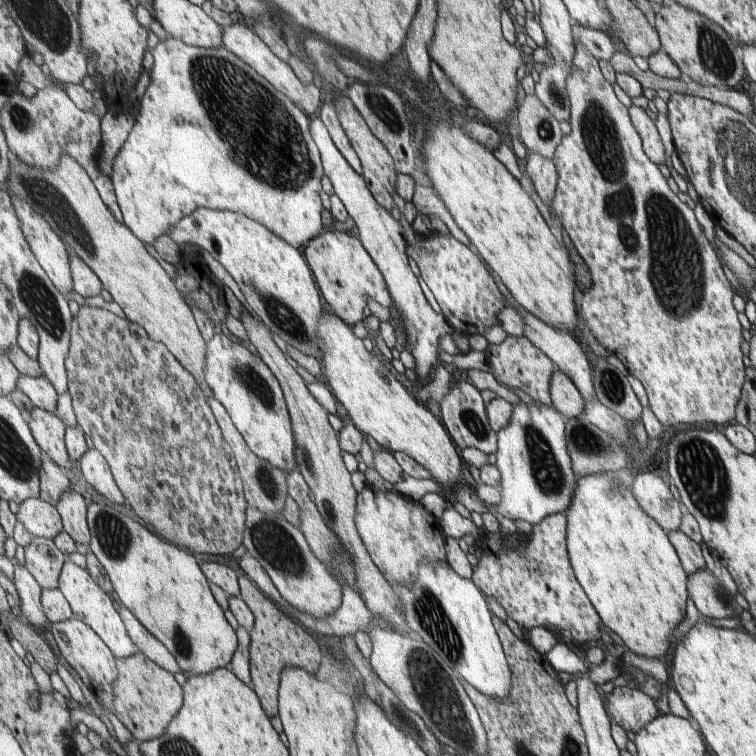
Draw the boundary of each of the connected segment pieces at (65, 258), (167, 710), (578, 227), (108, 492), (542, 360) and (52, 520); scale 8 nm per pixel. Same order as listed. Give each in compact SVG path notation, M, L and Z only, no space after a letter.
M13 198L31 250L50 275L55 286L65 295L74 290L70 253L64 240L52 229L51 223L22 198Z
M141 651L126 659L118 659L119 678L114 683L117 716L140 743L163 736L184 705L184 686L171 671L153 662Z
M583 43L576 46L576 57L574 58L574 69L568 80L568 91L571 99L572 113L570 118L570 133L563 137L557 152L553 158L558 168L559 180L556 192L556 200L553 201L554 216L559 219L559 223L569 234L576 250L585 260L592 284L590 290L582 293L581 312L582 325L586 326L593 334L594 338L621 360L625 368L631 375L635 376L644 386L650 408L654 416L664 426L675 426L676 424L725 424L734 418L735 405L739 403L739 390L743 384L743 364L741 364L741 326L737 322L737 314L733 310L733 292L729 288L727 278L723 276L721 264L707 242L701 226L697 224L693 210L687 208L679 198L677 193L673 194L663 178L664 168L655 164L646 153L643 146L642 135L630 115L630 108L627 108L615 94L615 88L605 78L602 67L598 59Z
M97 448L87 449L80 460L80 470L85 480L89 480L100 494L117 504L127 504L126 496L116 483L109 461Z
M508 335L502 343L490 345L486 350L495 380L499 384L519 388L530 396L533 401L541 401L553 406L552 380L556 373L556 364L527 335L514 337Z
M41 498L26 500L16 515L34 537L53 540L64 531L64 522L57 507Z

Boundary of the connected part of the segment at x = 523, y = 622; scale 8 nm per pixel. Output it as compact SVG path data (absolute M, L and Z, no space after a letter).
M565 512L546 516L540 523L532 525L524 547L504 547L501 539L481 534L478 540L482 555L474 566L474 583L484 594L496 600L506 614L512 618L522 630L531 632L535 627L551 629L561 643L569 645L574 651L586 652L589 642L599 644L603 636L602 618L579 582L568 551L568 518Z

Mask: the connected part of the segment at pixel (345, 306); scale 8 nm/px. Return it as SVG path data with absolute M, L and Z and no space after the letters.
M323 230L304 250L310 267L314 270L318 287L322 291L327 309L353 326L363 318L363 310L373 298L387 310L393 306L384 276L361 239L347 231Z

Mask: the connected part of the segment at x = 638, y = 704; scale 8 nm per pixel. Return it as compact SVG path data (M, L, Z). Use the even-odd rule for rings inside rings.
M636 686L617 687L604 702L611 720L635 735L661 715L656 700Z

